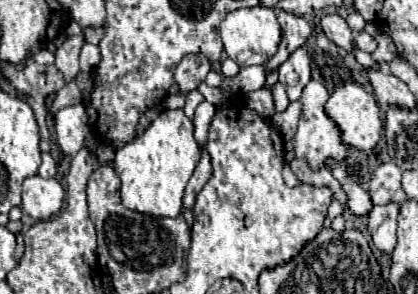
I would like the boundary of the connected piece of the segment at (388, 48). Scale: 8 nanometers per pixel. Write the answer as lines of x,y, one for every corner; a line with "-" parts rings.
378,32
376,34
376,40
378,40
378,48
372,52
372,58
382,64
382,62
392,62
392,58
396,56
396,48
394,48
394,42
390,40
390,36
386,36
384,32

